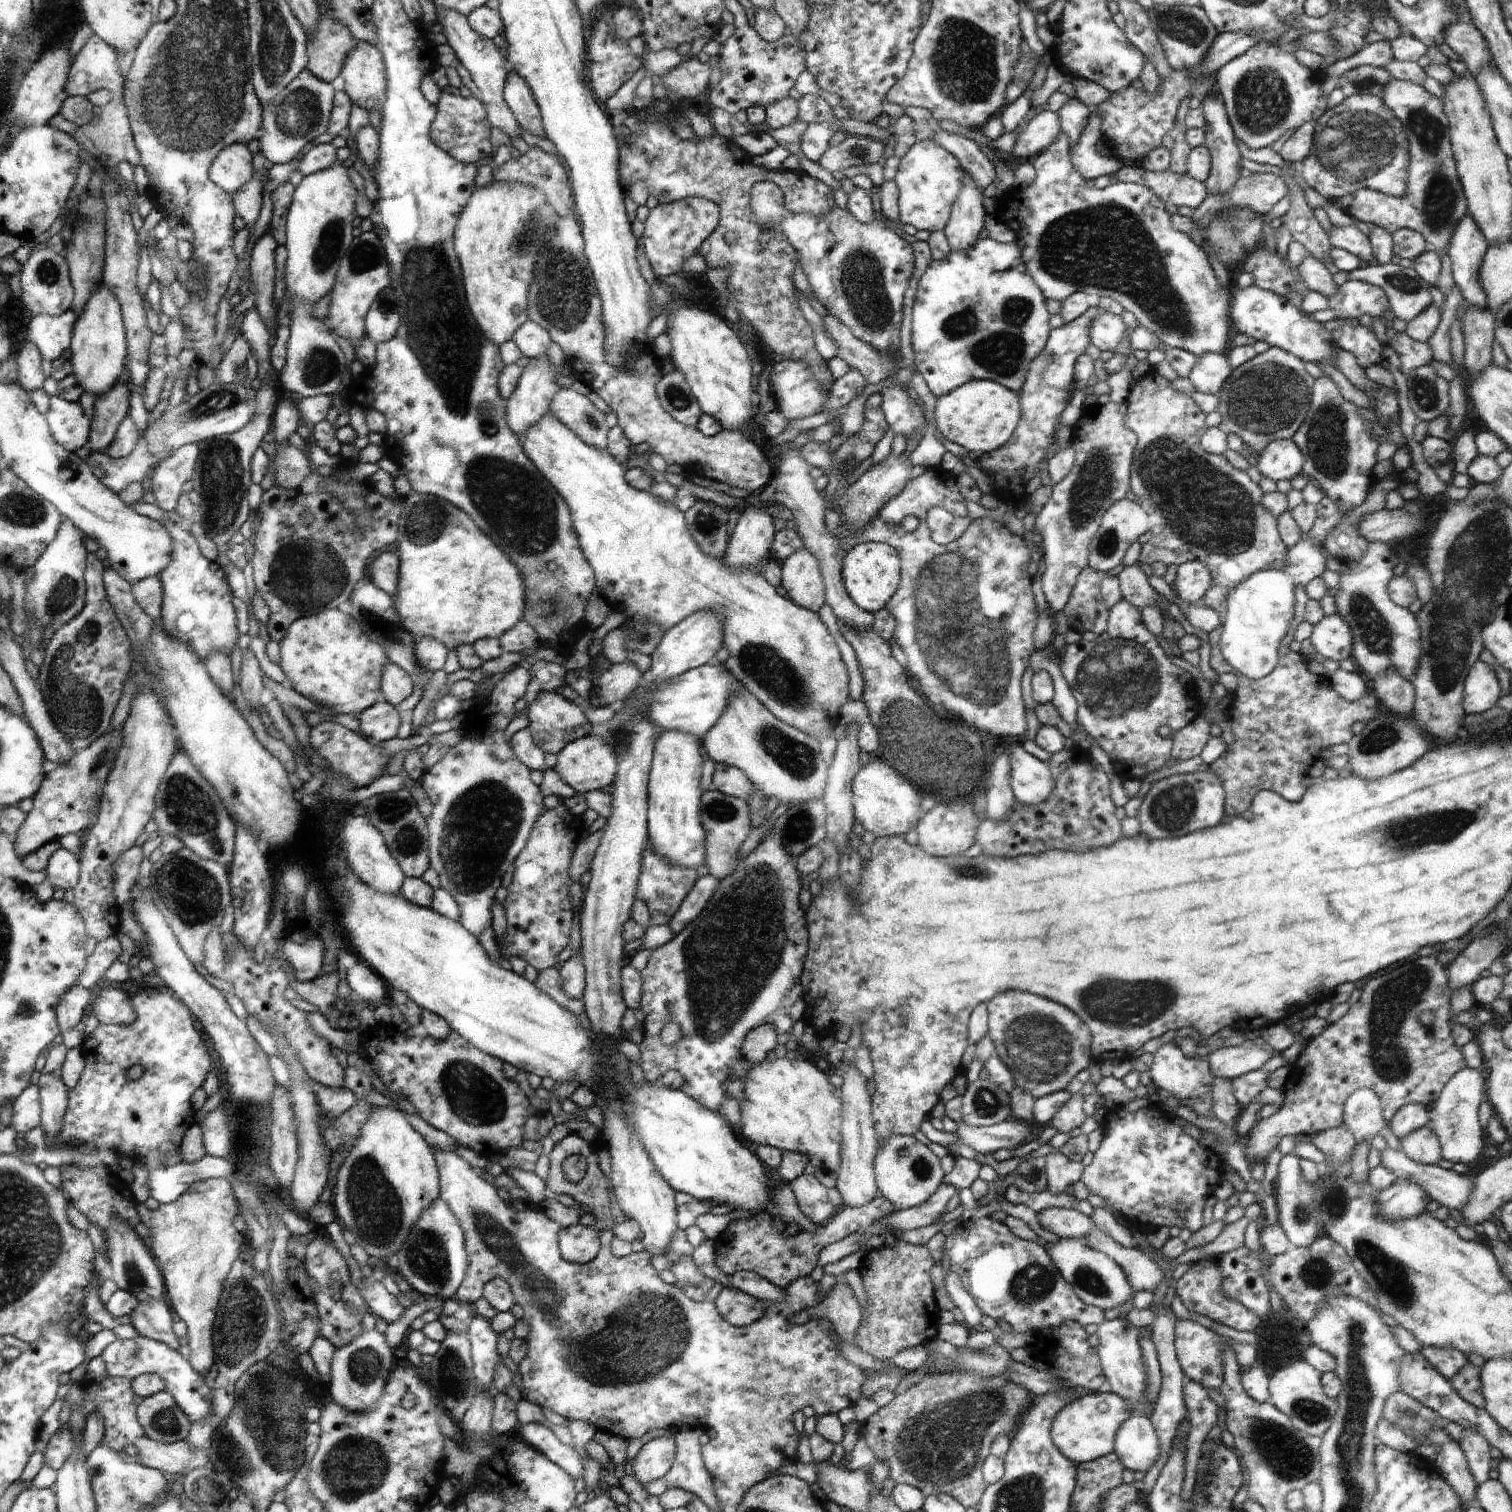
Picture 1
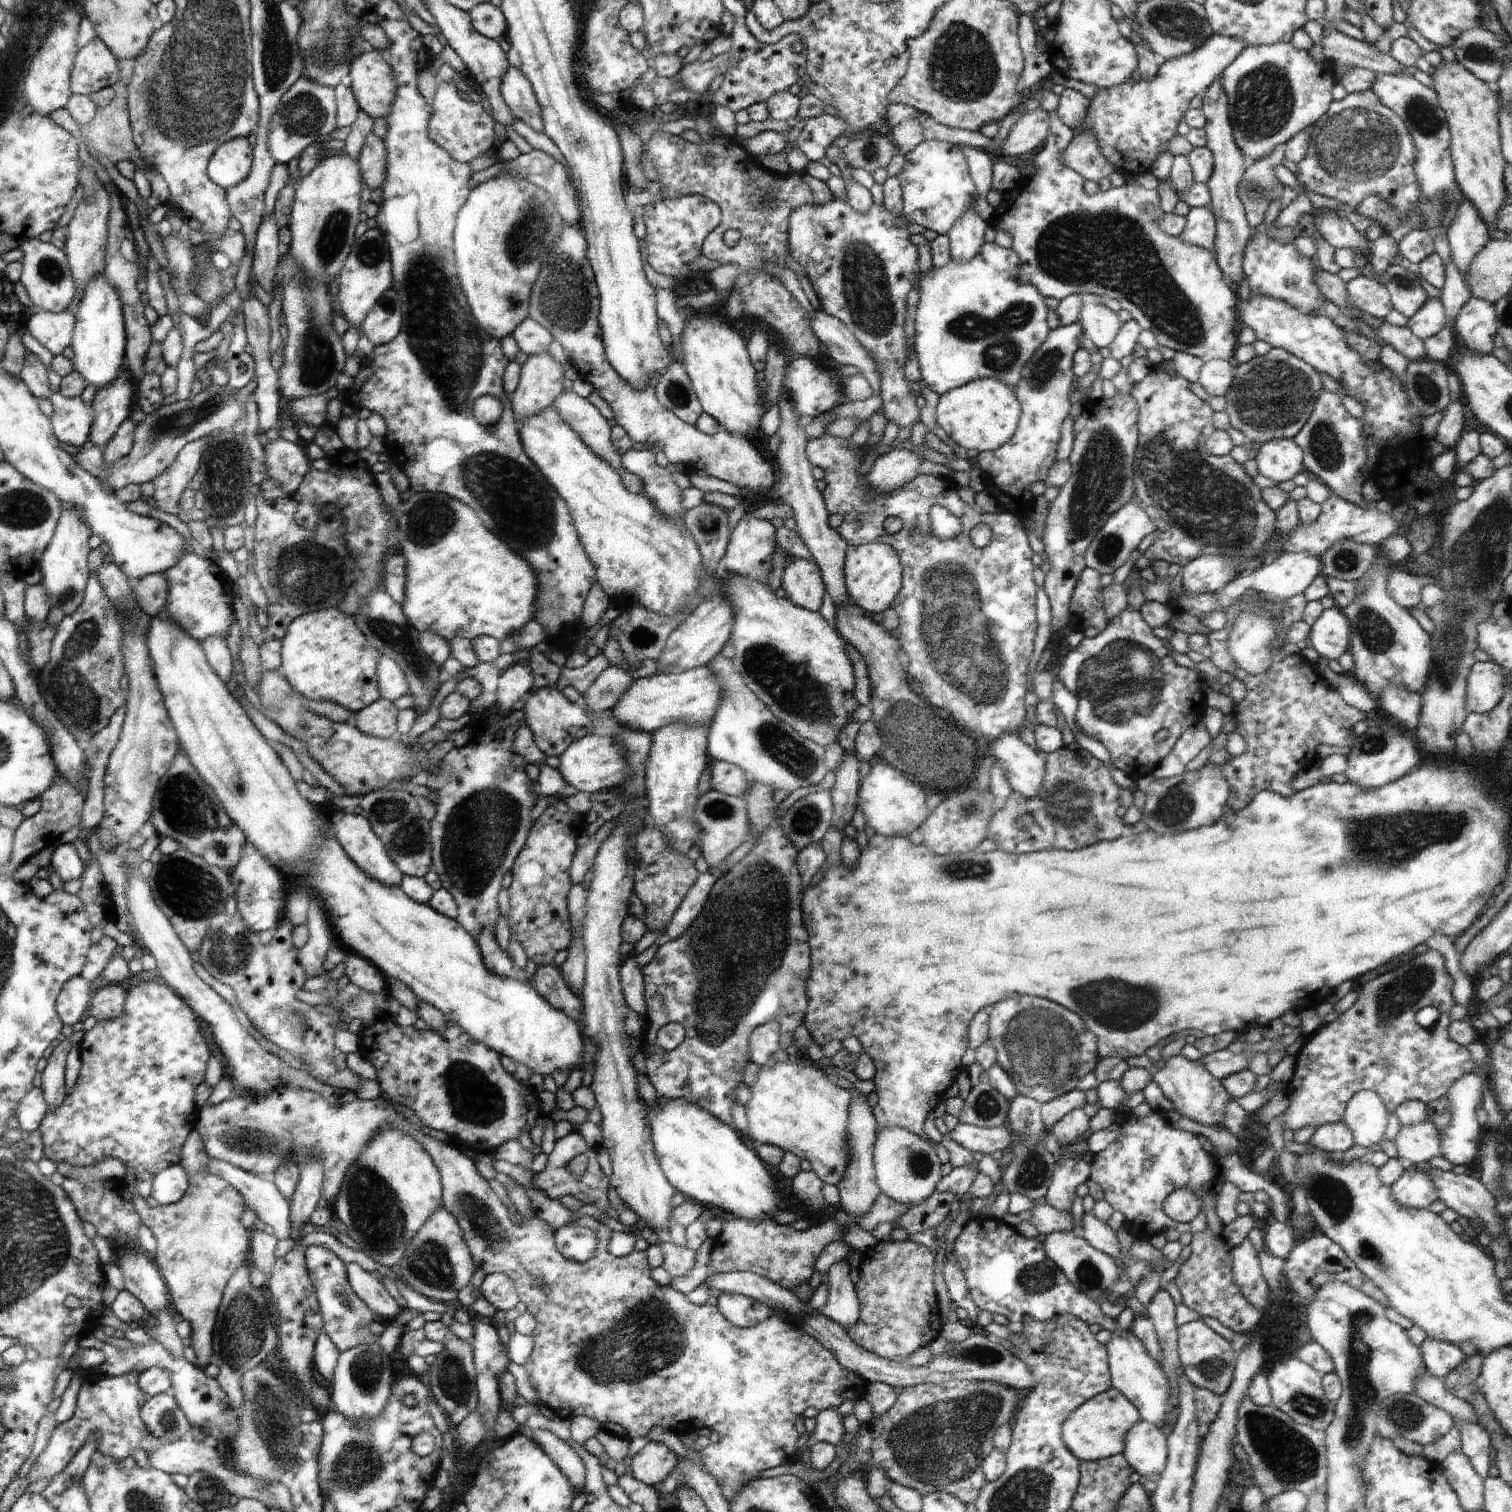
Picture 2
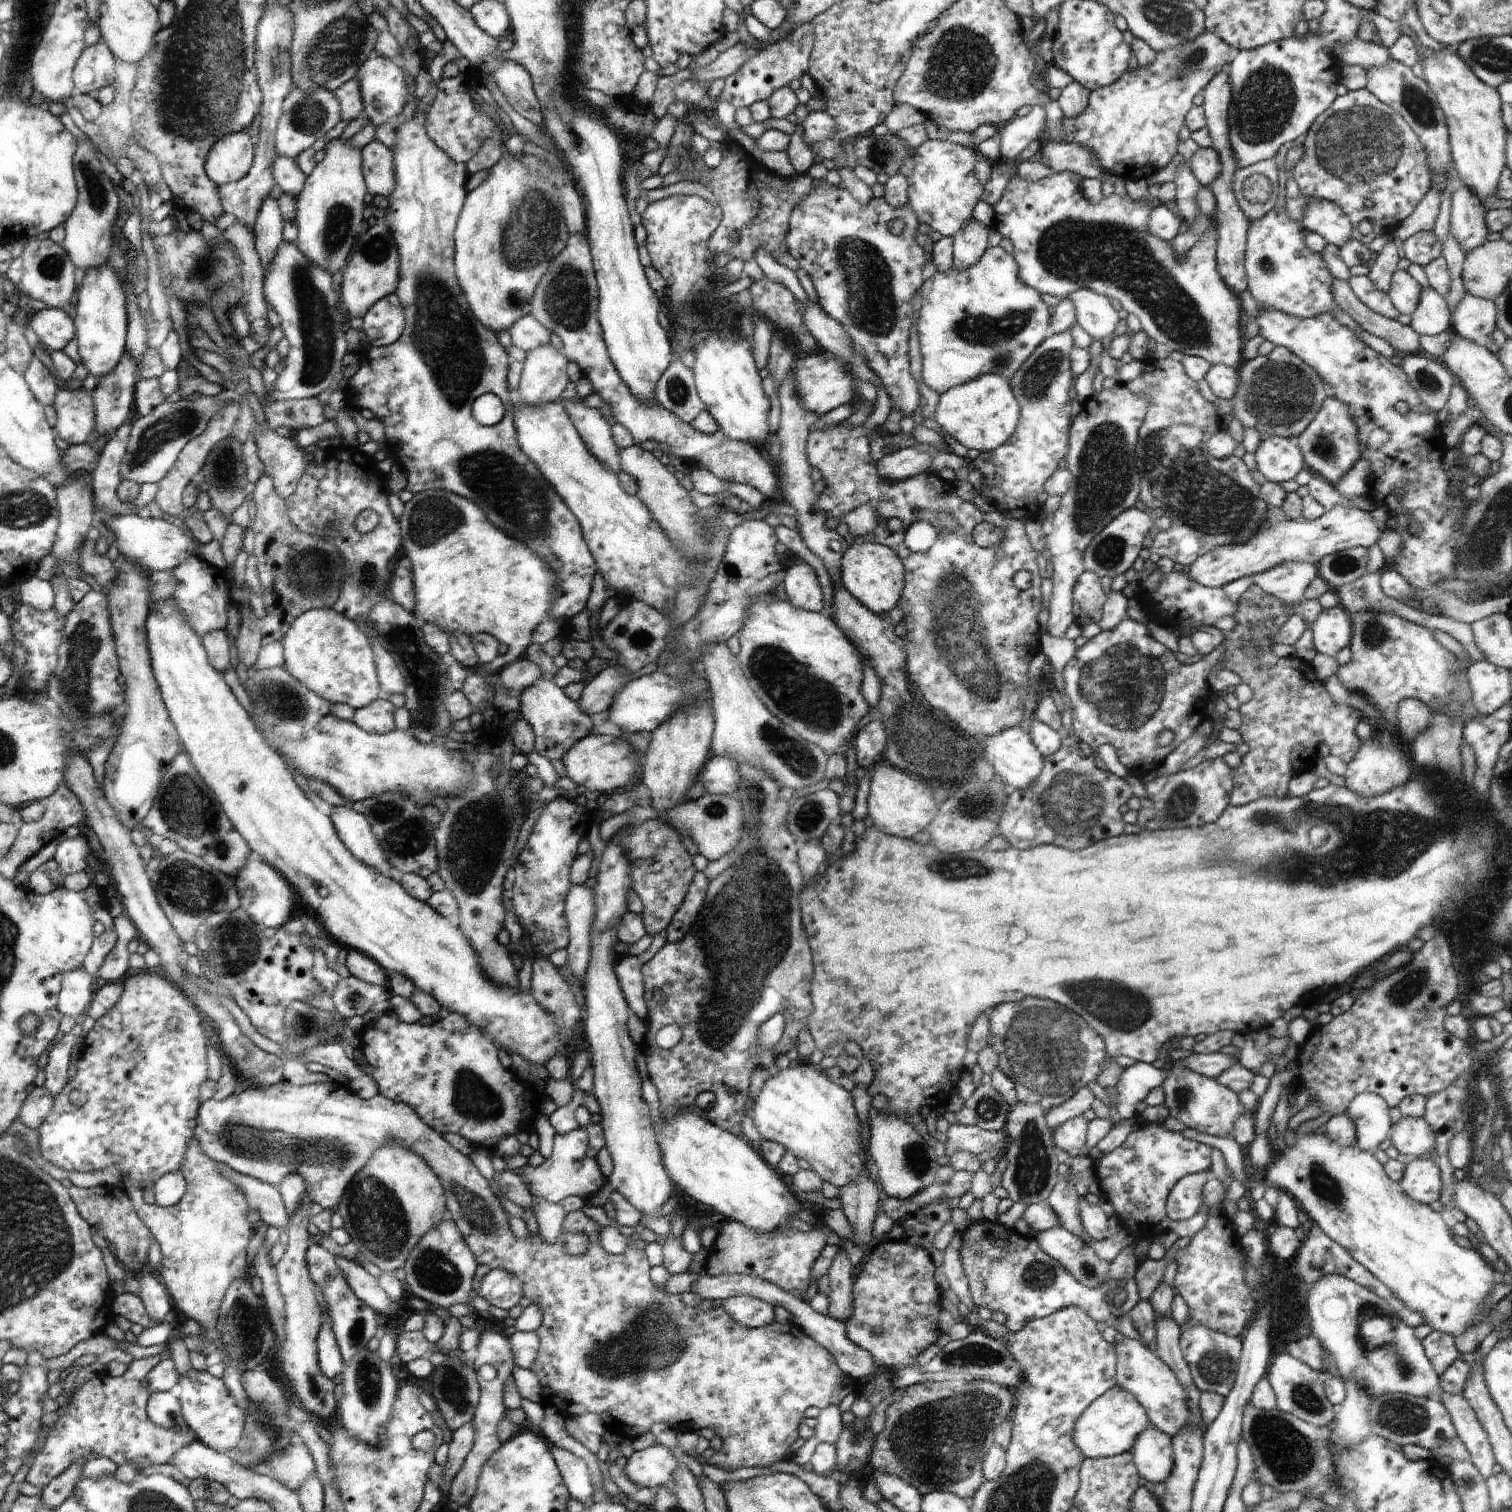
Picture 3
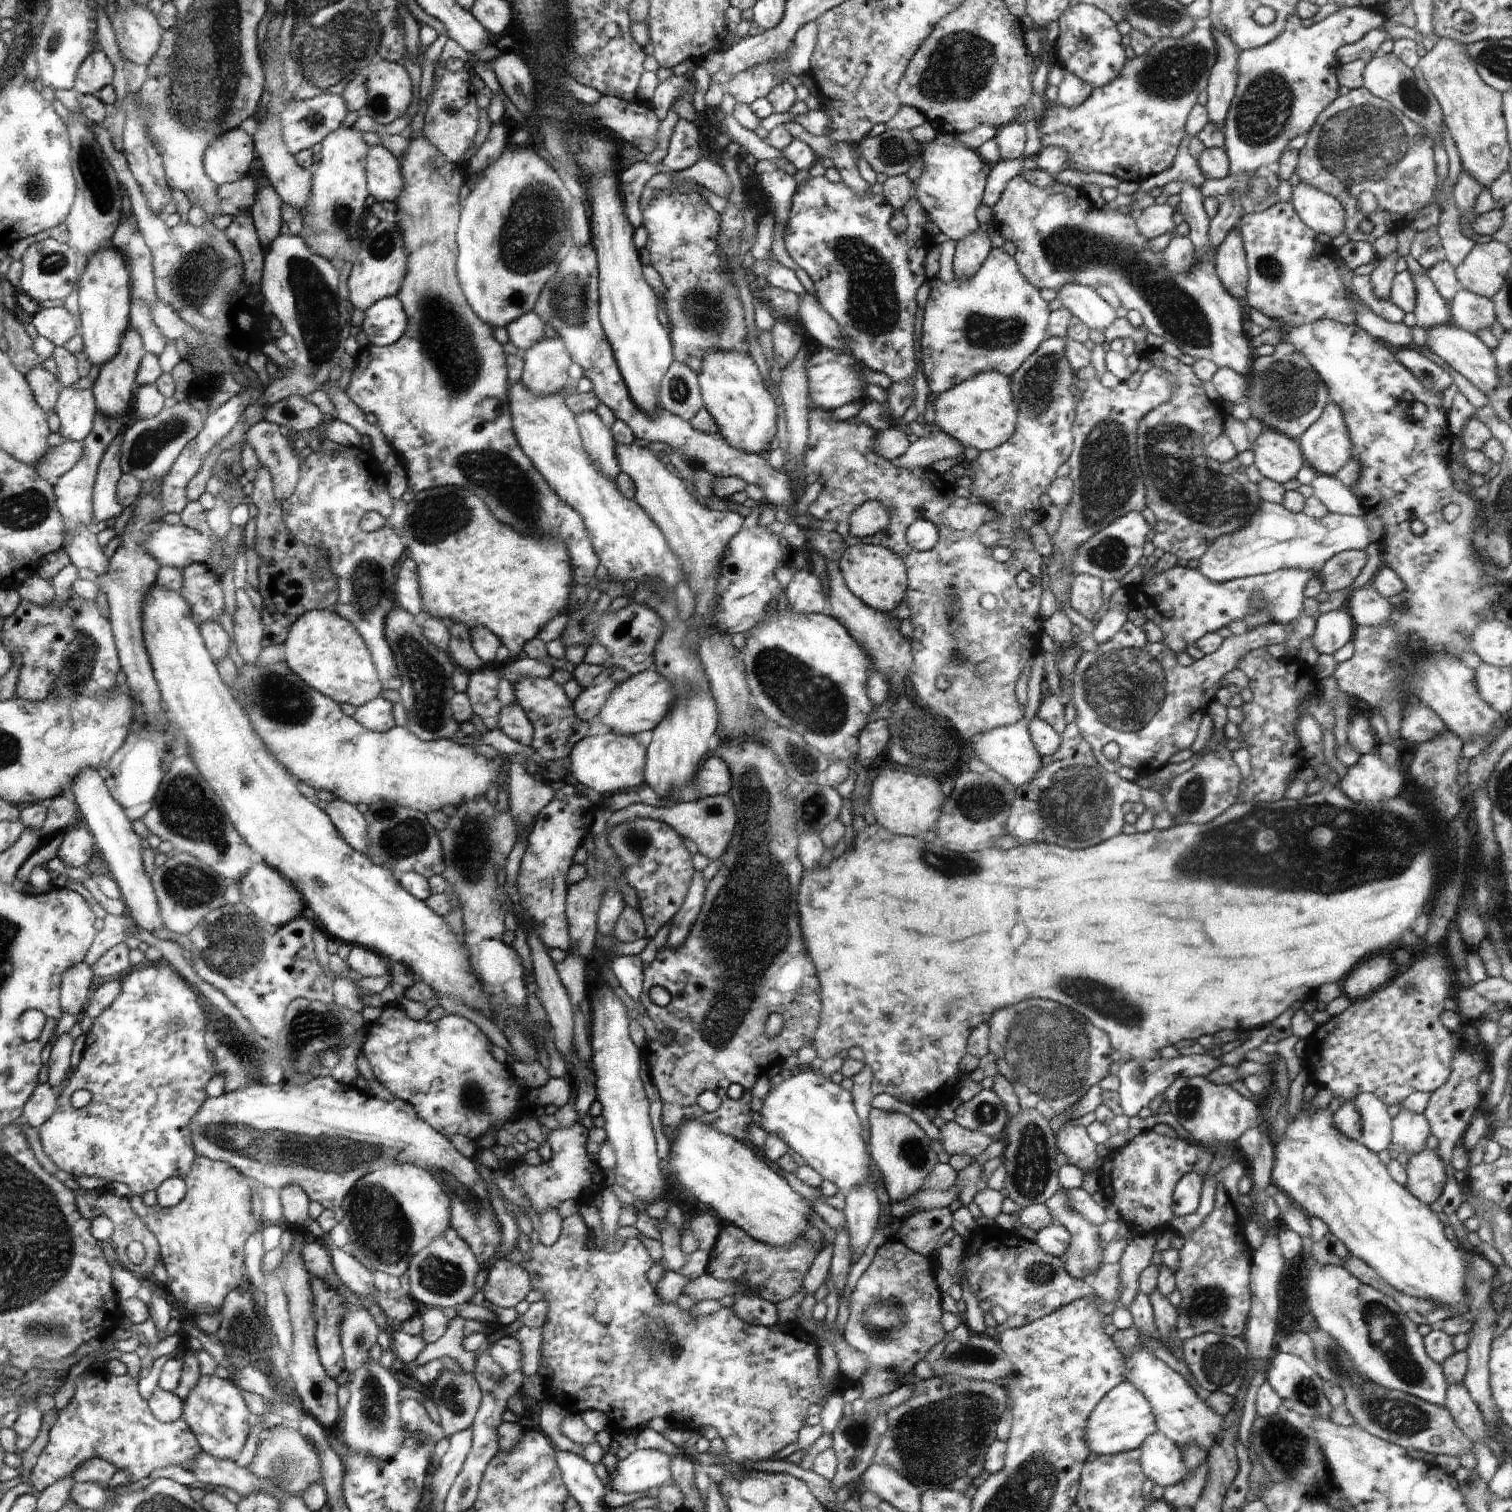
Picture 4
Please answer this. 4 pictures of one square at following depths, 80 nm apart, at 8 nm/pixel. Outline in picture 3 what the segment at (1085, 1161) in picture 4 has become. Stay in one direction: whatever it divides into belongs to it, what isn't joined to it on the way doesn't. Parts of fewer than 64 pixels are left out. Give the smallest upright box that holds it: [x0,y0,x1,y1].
[1053,1116,1088,1160]

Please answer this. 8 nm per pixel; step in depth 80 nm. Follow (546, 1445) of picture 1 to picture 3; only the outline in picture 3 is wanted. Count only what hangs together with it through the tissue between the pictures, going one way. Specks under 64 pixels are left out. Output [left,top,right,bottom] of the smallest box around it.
[553,1446,598,1507]

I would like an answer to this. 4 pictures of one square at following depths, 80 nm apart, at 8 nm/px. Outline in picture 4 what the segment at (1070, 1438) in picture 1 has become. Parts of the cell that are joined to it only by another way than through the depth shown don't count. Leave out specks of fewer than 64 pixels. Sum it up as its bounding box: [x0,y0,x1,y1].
[1085,1381,1157,1455]

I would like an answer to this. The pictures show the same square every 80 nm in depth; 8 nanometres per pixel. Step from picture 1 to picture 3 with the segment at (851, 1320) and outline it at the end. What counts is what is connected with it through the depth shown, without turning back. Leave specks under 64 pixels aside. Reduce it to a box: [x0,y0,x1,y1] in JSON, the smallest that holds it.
[828,1247,855,1323]

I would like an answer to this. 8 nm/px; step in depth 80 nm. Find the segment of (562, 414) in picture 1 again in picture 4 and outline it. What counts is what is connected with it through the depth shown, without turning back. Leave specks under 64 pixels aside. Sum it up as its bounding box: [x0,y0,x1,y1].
[576,412,621,480]

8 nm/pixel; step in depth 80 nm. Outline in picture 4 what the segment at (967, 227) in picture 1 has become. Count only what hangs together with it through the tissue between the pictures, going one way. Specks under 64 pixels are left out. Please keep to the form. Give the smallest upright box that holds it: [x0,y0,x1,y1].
[953,231,992,279]

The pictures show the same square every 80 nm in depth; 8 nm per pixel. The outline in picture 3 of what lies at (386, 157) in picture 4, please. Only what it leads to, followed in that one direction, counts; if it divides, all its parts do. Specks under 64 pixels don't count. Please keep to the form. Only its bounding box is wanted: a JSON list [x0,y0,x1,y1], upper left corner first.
[362,138,396,197]

